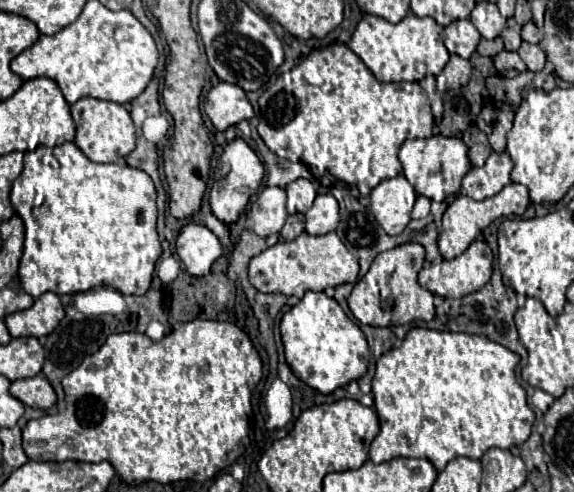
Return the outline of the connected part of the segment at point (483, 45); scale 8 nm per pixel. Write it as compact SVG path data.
M496 37L496 39L492 39L492 41L482 39L482 41L478 43L478 53L480 53L480 55L486 55L486 57L496 57L502 49L504 49L504 43L502 43L500 37Z

